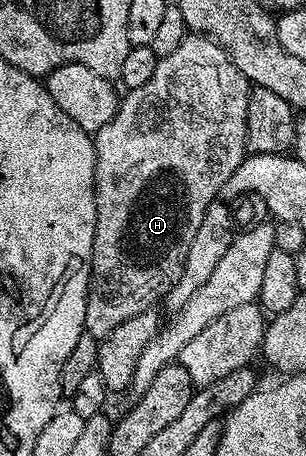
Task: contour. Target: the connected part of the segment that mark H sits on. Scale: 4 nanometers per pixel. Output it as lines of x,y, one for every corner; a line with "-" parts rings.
188,34
186,39
177,45
173,53
162,56
153,72
153,77
145,81
137,89
127,91
119,100
117,113
100,131
94,132
95,140
95,204
97,205
97,225
93,237
93,257
91,258
91,279
87,283
87,304
85,305
85,331
93,338
101,340
121,321
129,321
129,317
137,317
137,313
150,311
155,302
162,300
177,285
181,273
185,269
185,257
189,257
189,245
193,245
193,236
201,229
201,221
205,217
205,209
220,198
223,186
233,177
237,165
247,158
247,118
249,117
249,97
253,87
247,78
233,65
229,53
208,39
206,35

